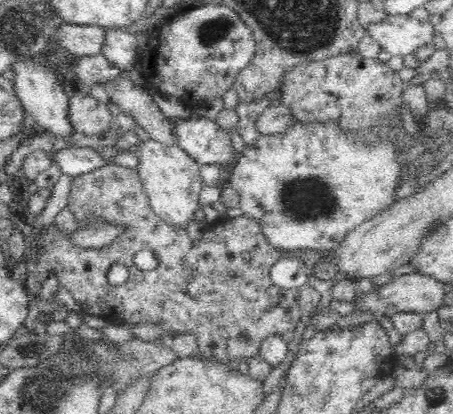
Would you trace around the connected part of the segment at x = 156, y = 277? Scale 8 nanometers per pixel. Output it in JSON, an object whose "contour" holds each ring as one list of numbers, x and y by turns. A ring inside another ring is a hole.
{"contour":[[114,162,74,177,67,207,74,213,79,228,84,228,82,222,87,213,95,213,107,224,122,226,124,232,103,248,85,249,69,241,69,234,58,233,55,224,41,231,39,237,31,242,31,246,36,245,42,249,38,262,31,261,28,256,22,260,24,264,22,281,31,297,38,293,43,280,51,271,57,277,58,285,65,287,67,292,71,293,83,313,102,316,112,321,154,323,171,335,190,331,196,335,200,349,199,356,224,362,256,356,265,337,273,334,292,335,297,327,303,312,300,306,300,290,283,289,275,285,271,279,271,269,281,258,299,255,299,252,301,252,300,259,309,263,311,255,319,255,319,251,299,250,290,253,288,250,279,249,268,242,259,222,247,215,236,218,220,216,217,221,205,227,200,241,194,244,186,230,169,225,152,210,138,168,125,167],[149,248,159,255,158,266,151,271,143,272,137,269,133,257,135,253,141,253,142,249],[117,263,126,266,130,273,128,280,120,286,114,286,107,280,107,273]]}

